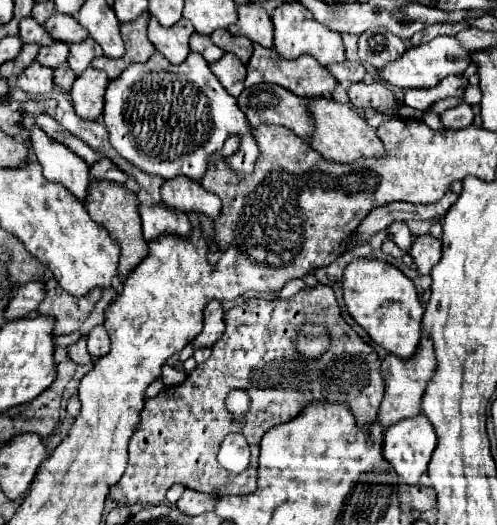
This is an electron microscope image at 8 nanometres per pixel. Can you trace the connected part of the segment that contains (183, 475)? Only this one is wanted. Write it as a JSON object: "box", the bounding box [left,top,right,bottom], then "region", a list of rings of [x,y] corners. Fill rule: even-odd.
{"box":[110,284,384,506],"region":[[[324,284],[306,286],[304,290],[300,290],[296,296],[288,300],[250,298],[244,304],[226,312],[226,332],[212,346],[212,354],[206,362],[198,364],[180,386],[170,386],[156,398],[146,400],[140,426],[130,438],[130,448],[128,448],[130,458],[128,458],[126,472],[110,488],[110,498],[126,506],[162,504],[168,488],[174,484],[182,484],[186,488],[192,488],[196,492],[204,492],[216,498],[252,494],[256,490],[260,440],[272,426],[296,418],[300,410],[306,406],[306,402],[326,400],[326,398],[330,402],[348,402],[354,416],[360,420],[360,424],[368,424],[368,422],[372,424],[372,420],[376,420],[382,396],[384,396],[384,380],[380,376],[380,358],[376,350],[364,344],[358,338],[358,334],[352,330],[352,326],[344,322],[330,286],[324,286]],[[308,320],[322,322],[324,326],[328,326],[332,336],[330,350],[318,362],[308,362],[300,358],[294,348],[296,328]],[[234,388],[242,388],[250,396],[250,410],[242,416],[232,416],[226,410],[226,396]],[[232,432],[242,434],[250,444],[250,464],[246,472],[242,474],[224,472],[216,462],[216,454],[222,440],[226,438],[226,434],[232,434]]]}

